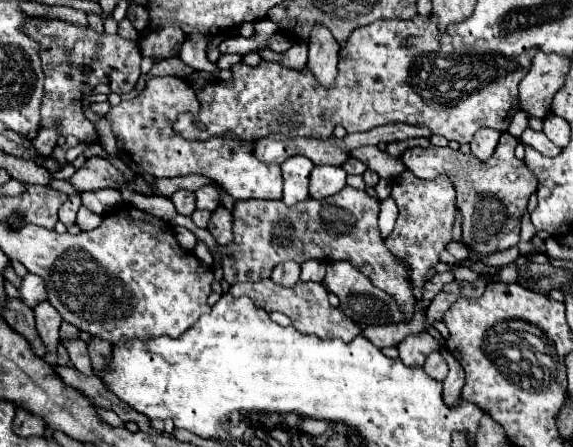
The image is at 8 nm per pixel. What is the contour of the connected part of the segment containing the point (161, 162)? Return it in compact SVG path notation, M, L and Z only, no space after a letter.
M151 77L137 99L121 101L109 109L107 117L113 123L113 133L125 141L125 151L131 159L157 179L197 173L219 183L236 200L281 200L283 177L279 165L261 163L253 157L251 143L237 143L237 139L207 139L189 143L171 129L173 119L183 111L197 115L199 103L195 99L195 91L177 77Z

